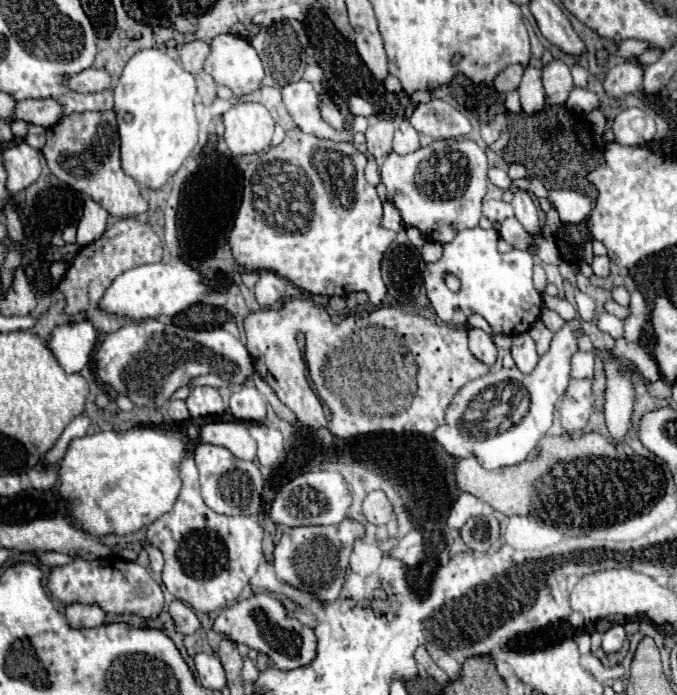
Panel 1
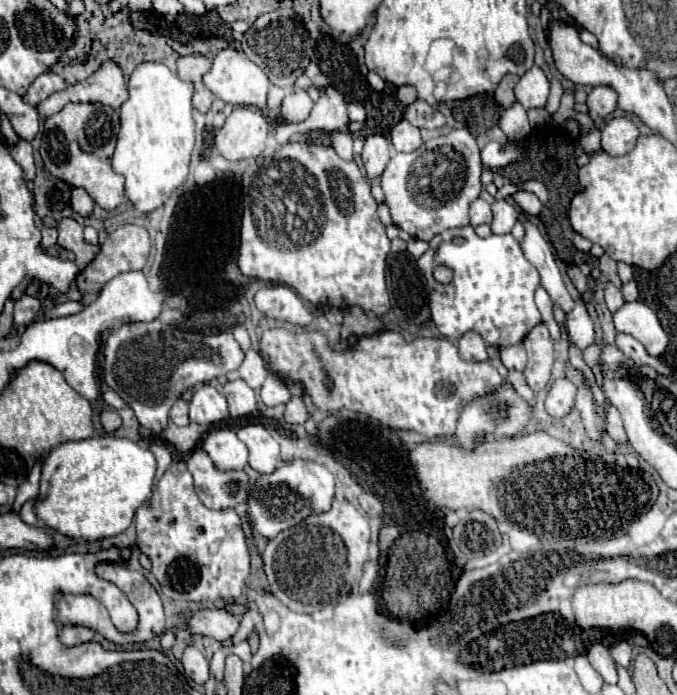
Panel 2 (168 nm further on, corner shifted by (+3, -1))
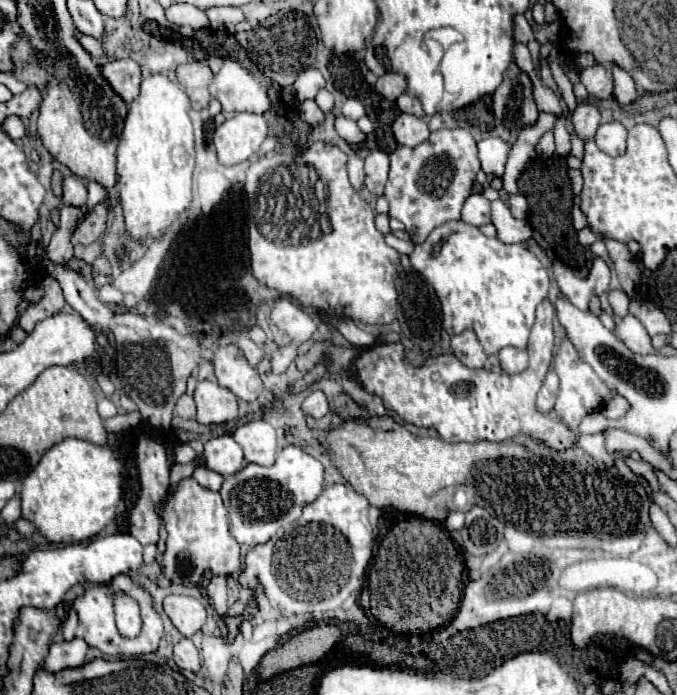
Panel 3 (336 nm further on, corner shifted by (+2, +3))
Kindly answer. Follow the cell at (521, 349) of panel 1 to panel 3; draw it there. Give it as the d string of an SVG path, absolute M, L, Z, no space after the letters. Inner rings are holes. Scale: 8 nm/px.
M512 346L502 348L498 358L500 358L500 366L506 374L518 374L518 372L526 370L526 366L528 366L528 352L524 348L512 348Z

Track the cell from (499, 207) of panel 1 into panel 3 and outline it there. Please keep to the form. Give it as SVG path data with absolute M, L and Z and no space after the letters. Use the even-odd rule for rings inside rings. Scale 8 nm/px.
M472 194L462 208L462 220L472 226L484 226L490 222L490 202L482 194Z

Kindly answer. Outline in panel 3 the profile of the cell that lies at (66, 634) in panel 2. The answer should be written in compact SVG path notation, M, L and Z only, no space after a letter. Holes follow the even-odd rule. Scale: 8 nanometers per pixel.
M82 638L74 640L62 640L62 642L52 642L50 652L44 660L44 668L50 672L58 672L64 668L74 668L86 662L86 652L88 644Z

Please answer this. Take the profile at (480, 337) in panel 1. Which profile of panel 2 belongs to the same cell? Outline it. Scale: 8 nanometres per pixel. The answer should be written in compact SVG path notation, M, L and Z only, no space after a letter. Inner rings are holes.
M465 332L459 342L459 356L463 360L475 360L475 362L485 362L487 360L487 350L483 344L483 338L477 332Z

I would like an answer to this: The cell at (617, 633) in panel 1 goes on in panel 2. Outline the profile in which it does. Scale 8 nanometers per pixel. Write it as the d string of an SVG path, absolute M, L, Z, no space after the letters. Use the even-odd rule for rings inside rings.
M621 640L621 642L617 642L617 644L611 646L611 656L613 656L613 660L615 660L617 664L621 664L623 668L629 668L631 648L629 648L629 644L627 644L625 640Z

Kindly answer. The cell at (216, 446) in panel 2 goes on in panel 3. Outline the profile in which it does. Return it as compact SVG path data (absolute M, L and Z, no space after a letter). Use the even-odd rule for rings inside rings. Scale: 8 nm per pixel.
M230 434L214 436L204 442L204 460L210 470L232 476L244 466L244 450Z

